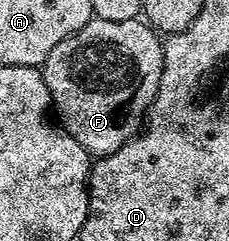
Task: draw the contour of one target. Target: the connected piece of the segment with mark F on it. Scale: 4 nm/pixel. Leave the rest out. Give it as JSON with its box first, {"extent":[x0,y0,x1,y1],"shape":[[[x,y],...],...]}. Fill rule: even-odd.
{"extent":[41,17,163,157],"shape":[[[94,17],[77,33],[70,35],[65,41],[61,41],[49,53],[49,57],[43,62],[41,68],[43,80],[51,94],[51,106],[54,114],[59,114],[58,122],[64,131],[68,133],[86,149],[92,157],[102,157],[121,149],[141,127],[141,120],[146,116],[151,102],[155,99],[157,89],[161,85],[161,73],[163,72],[163,44],[154,27],[142,18],[129,21],[105,21]],[[79,39],[105,39],[115,41],[125,53],[131,53],[131,57],[141,65],[141,75],[145,77],[143,85],[137,91],[125,89],[123,91],[111,91],[101,85],[91,85],[95,79],[87,79],[87,65],[79,65],[77,57],[81,57],[81,49],[87,45],[87,41]]]}

